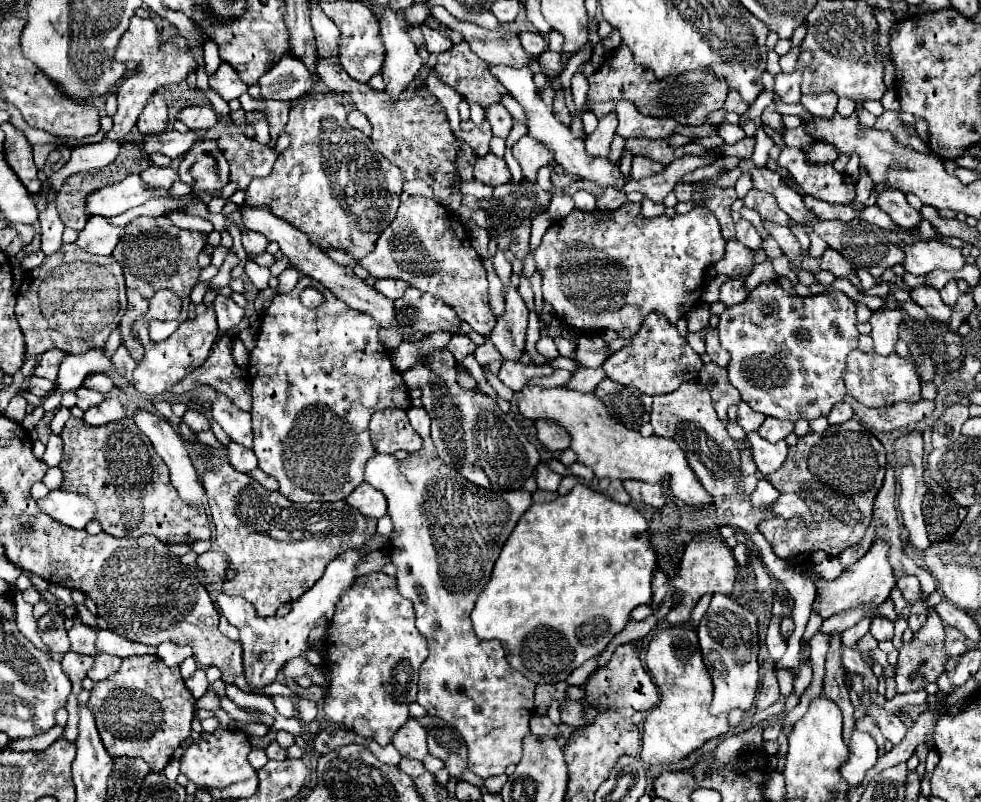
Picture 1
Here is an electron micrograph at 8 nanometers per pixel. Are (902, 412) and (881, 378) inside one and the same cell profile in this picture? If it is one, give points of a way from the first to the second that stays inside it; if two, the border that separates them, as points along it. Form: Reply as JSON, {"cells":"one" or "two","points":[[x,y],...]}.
{"cells":"two","points":[[848,394],[860,404],[870,408],[890,407],[902,402],[918,403],[922,398]]}

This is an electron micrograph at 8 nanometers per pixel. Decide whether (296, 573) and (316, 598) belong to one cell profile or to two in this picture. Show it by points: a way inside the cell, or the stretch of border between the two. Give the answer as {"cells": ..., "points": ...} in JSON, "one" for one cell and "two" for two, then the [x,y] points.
{"cells":"two","points":[[291,603],[294,603],[301,595],[310,591],[315,586],[315,583],[325,574],[327,565],[338,559],[343,553],[365,549]]}

